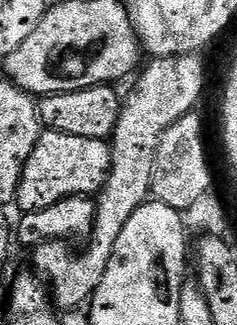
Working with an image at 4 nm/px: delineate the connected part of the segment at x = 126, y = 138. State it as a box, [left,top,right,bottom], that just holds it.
[35,54,204,309]

